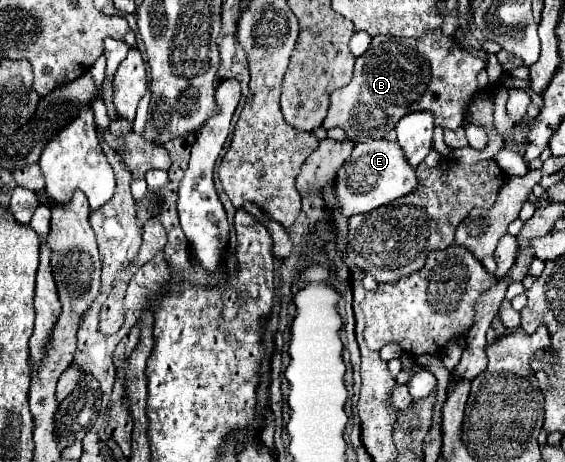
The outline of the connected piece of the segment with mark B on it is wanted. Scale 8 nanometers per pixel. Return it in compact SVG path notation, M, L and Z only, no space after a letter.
M441 29L421 39L391 35L373 37L371 47L357 57L353 79L331 93L331 105L323 127L341 127L347 139L359 143L367 139L385 139L407 113L433 111L435 125L455 131L465 123L467 105L479 89L477 75L485 65L481 57L461 49L457 41L443 35Z

